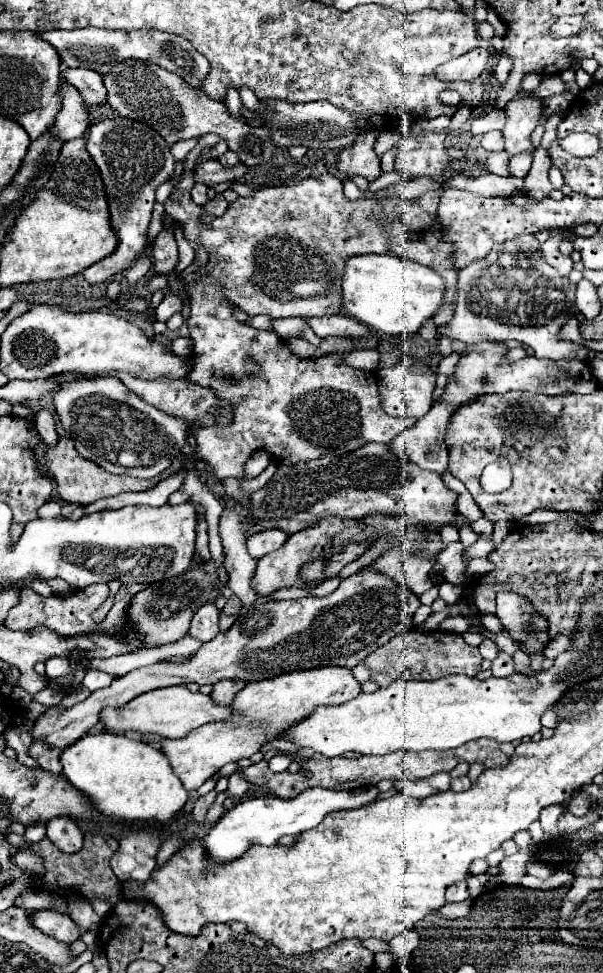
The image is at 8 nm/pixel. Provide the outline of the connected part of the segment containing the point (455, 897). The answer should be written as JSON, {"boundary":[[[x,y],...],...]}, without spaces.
{"boundary":[[[459,881],[451,887],[447,887],[447,893],[445,893],[447,901],[465,901],[469,897],[469,891],[467,891],[467,883],[465,881]]]}

